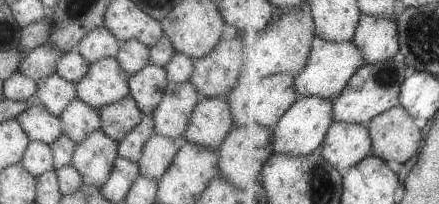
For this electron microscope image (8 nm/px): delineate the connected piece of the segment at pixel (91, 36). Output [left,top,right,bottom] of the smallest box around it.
[73,26,121,64]

